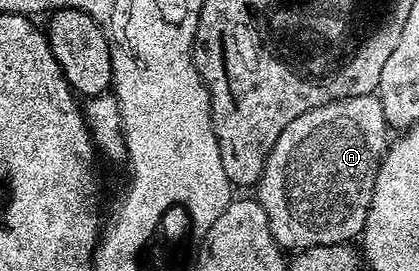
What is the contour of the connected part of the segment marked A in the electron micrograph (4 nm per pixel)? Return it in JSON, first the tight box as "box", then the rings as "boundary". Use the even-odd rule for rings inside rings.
{"box":[257,94,389,250],"boundary":[[[375,94],[359,96],[356,100],[334,100],[325,106],[317,106],[301,114],[301,118],[293,118],[293,122],[281,130],[281,138],[277,138],[267,156],[257,185],[259,205],[265,210],[268,226],[280,248],[298,250],[309,246],[345,244],[360,235],[371,205],[375,172],[389,143],[387,132],[389,125],[385,110],[381,110],[381,102]]]}

